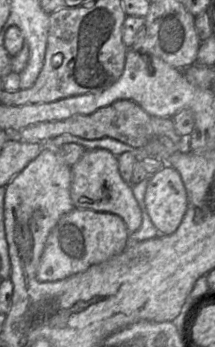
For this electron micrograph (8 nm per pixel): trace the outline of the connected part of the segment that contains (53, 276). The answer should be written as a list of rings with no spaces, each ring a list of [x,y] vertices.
[[[74,207],[61,217],[50,232],[37,271],[41,282],[55,282],[107,261],[129,246],[129,231],[116,214]]]

